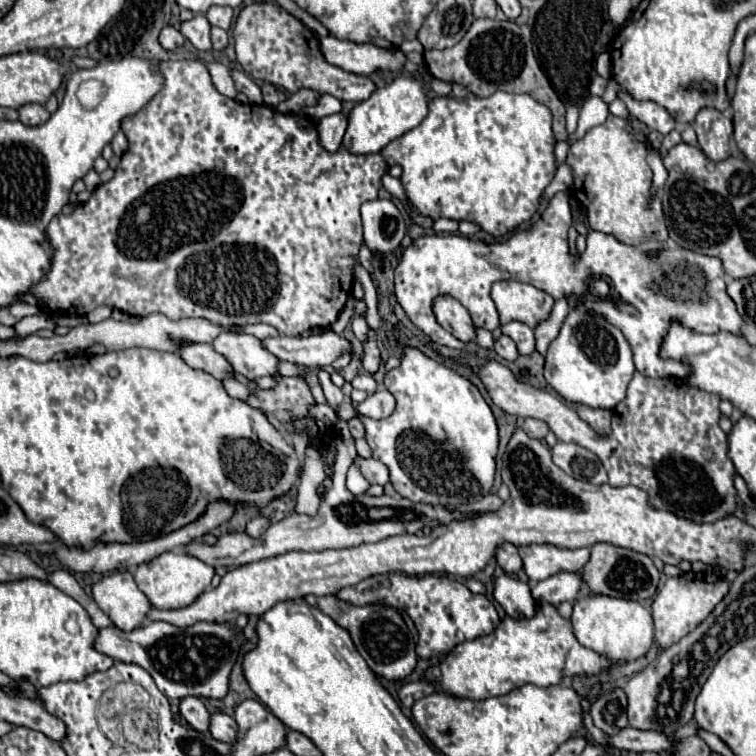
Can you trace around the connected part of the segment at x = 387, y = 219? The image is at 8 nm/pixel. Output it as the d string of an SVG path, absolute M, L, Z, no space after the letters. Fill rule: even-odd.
M389 199L367 201L361 207L365 245L373 253L393 253L405 237L405 219Z

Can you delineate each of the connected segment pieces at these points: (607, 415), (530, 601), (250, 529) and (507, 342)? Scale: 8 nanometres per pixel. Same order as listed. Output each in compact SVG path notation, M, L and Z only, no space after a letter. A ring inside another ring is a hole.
M577 405L577 413L597 433L609 433L609 423L611 423L611 411L609 409L593 409L587 405Z
M501 575L493 583L493 597L513 619L523 619L533 615L535 599L531 595L531 585L517 581L509 575Z
M259 515L259 517L253 517L249 523L247 523L247 533L249 535L263 535L271 525L271 519L265 517L265 515Z
M501 335L497 341L495 341L495 351L499 357L507 359L507 361L513 361L517 357L517 347L513 343L513 339L509 339L507 335Z

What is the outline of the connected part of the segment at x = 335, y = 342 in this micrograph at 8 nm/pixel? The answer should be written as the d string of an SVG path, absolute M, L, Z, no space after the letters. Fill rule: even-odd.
M329 331L311 337L277 335L277 337L267 337L261 343L277 359L285 359L289 363L297 363L305 367L327 367L343 351L351 349L351 343L345 337Z

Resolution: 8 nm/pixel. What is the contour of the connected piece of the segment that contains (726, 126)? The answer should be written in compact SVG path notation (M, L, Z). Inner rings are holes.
M703 109L699 111L697 119L693 121L693 129L697 133L697 141L701 151L709 161L723 161L731 157L731 133L733 125L717 109Z

